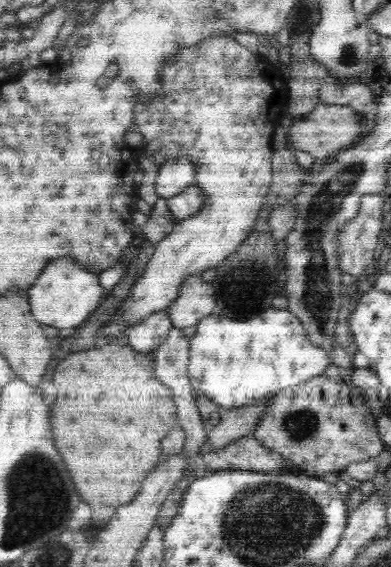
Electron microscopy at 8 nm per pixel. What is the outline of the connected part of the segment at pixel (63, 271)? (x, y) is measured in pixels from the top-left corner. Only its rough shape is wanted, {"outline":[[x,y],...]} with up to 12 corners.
{"outline":[[54,260],[29,288],[31,313],[64,332],[105,296],[98,274]]}

